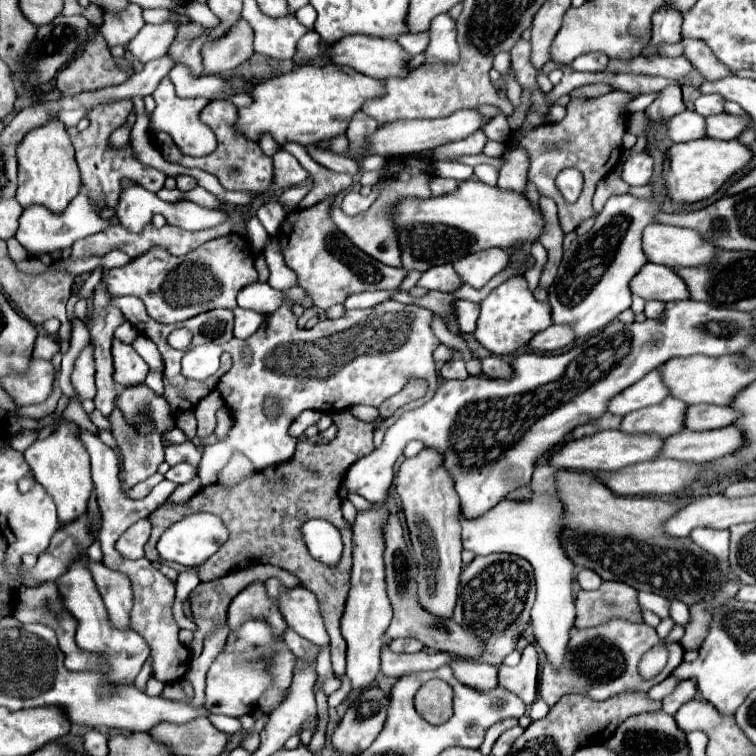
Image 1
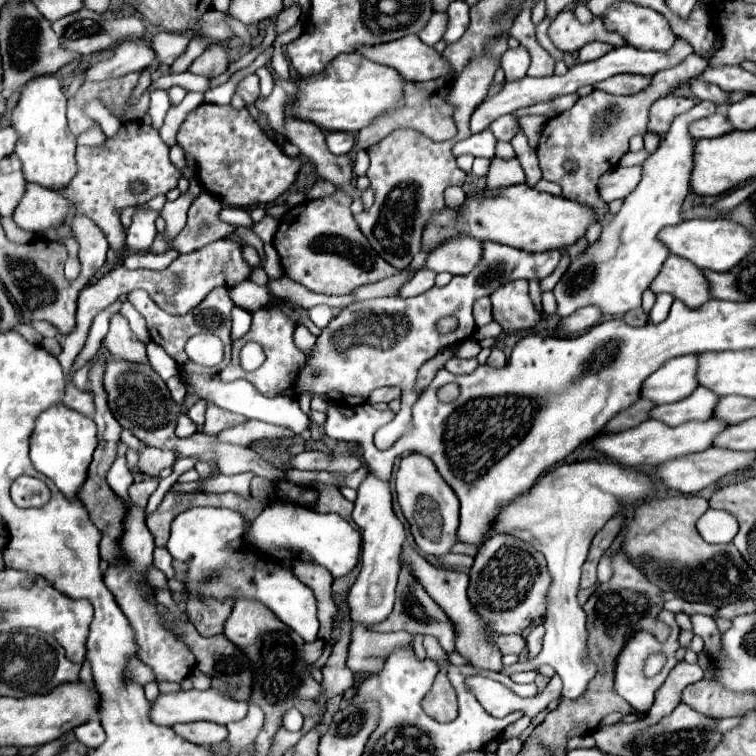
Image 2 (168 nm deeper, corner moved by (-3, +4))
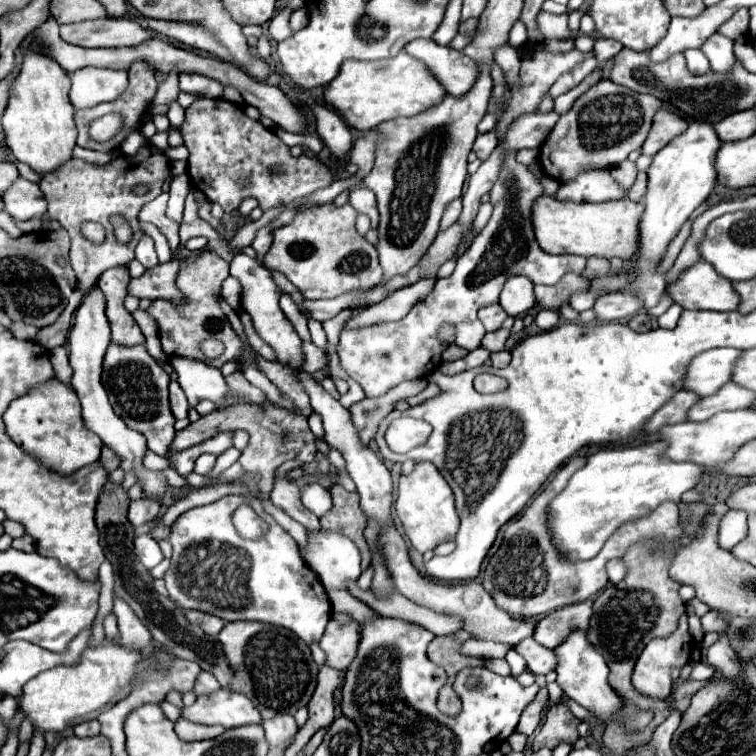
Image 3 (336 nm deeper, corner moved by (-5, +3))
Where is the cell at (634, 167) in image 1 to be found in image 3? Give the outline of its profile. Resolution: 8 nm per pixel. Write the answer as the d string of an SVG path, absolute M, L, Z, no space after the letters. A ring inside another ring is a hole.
M609 171L579 173L573 181L561 183L553 195L557 201L573 203L603 203L625 197L623 189L613 181Z

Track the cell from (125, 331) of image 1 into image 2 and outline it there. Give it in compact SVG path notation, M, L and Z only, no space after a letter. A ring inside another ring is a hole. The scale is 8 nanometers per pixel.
M123 302L119 314L129 320L131 332L133 332L141 342L149 342L149 332L147 332L147 326L145 326L145 320L143 320L143 316L141 316L129 302Z

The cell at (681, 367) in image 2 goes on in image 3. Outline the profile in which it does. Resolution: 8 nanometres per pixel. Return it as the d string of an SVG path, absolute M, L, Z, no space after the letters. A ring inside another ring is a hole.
M711 349L697 355L685 375L685 389L707 397L717 393L725 383L731 381L731 371L737 359L741 357L741 349Z

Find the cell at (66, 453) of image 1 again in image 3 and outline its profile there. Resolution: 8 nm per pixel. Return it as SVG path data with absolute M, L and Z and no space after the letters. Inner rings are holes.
M49 379L45 383L33 385L25 395L11 401L9 409L3 415L7 435L21 445L27 453L37 457L45 467L71 475L83 465L89 465L99 459L103 441L85 429L81 419L81 405L71 383L61 383L59 379Z

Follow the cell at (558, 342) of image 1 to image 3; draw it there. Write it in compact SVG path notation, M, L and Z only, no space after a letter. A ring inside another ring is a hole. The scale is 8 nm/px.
M607 293L597 297L593 311L597 313L597 319L601 321L617 321L633 317L641 311L641 299L633 297L633 293Z

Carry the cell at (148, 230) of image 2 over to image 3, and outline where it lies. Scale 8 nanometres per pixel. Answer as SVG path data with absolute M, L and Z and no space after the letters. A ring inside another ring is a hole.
M143 237L135 249L135 257L137 261L145 267L145 269L153 269L159 261L157 261L157 253L155 253L155 247L153 247L153 239L151 237Z

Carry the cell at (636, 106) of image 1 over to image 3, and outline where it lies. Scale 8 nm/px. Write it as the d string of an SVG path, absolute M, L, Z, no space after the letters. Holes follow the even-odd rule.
M711 35L703 45L701 51L707 55L711 69L717 73L725 73L733 67L735 63L735 55L733 55L733 41L725 35Z

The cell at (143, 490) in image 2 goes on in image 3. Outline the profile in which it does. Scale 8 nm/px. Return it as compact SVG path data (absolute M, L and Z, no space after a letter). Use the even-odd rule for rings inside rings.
M139 499L139 501L131 501L129 505L129 523L133 527L141 527L147 521L153 521L159 513L159 501L157 499Z

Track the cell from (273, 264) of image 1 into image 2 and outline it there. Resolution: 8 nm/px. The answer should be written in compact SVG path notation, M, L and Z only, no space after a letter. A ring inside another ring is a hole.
M497 242L483 244L483 258L473 268L471 274L453 276L447 286L433 286L421 296L403 300L399 296L373 298L349 304L343 308L327 328L321 330L311 352L299 350L293 342L293 320L281 310L279 304L269 304L253 314L253 324L249 332L233 342L233 360L219 374L221 380L249 380L263 396L275 394L293 394L301 396L309 392L311 396L329 396L339 406L359 406L369 400L369 394L375 388L397 386L401 388L401 407L395 418L375 434L375 446L387 450L401 434L411 428L412 407L419 396L417 392L417 372L431 360L441 348L467 340L475 332L475 322L471 316L471 306L477 298L491 296L499 286L511 280L543 280L549 276L561 258L561 250L545 252L525 252ZM441 318L457 318L455 332L441 334L437 332L437 322ZM245 342L257 342L265 350L265 362L255 372L243 372L239 366L239 348ZM343 390L343 392L341 392ZM353 396L353 398L345 398Z

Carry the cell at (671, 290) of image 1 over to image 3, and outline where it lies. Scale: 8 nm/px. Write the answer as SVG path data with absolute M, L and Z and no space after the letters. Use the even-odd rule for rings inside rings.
M699 261L689 267L673 285L667 295L683 309L709 309L709 311L737 311L739 297L731 281L721 277L713 265Z

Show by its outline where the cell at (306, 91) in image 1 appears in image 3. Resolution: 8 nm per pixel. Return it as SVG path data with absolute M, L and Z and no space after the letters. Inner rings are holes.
M407 51L385 61L345 61L339 75L325 87L325 101L341 113L347 125L361 131L369 131L389 119L423 113L441 103L445 95L445 87L431 75L425 63L419 63Z

